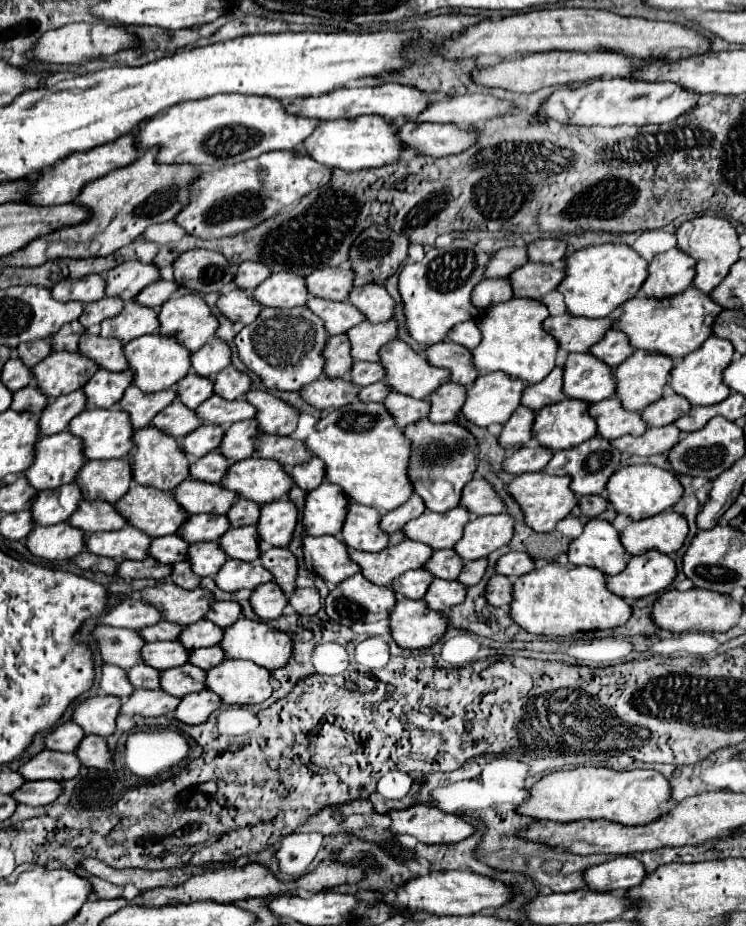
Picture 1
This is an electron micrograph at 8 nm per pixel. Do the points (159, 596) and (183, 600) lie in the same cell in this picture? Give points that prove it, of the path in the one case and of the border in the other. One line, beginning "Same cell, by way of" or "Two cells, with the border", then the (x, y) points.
Same cell, by way of (181, 603)

